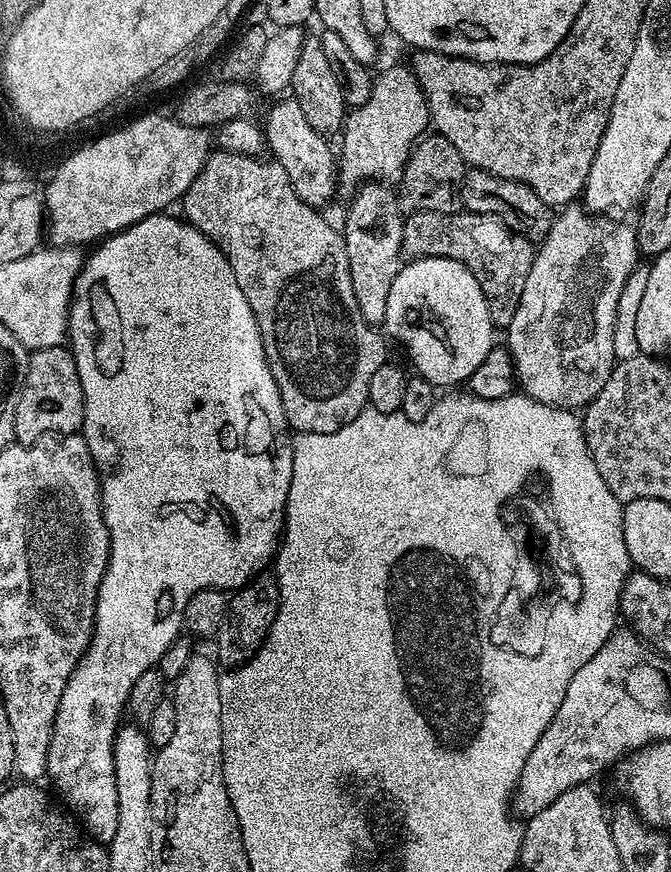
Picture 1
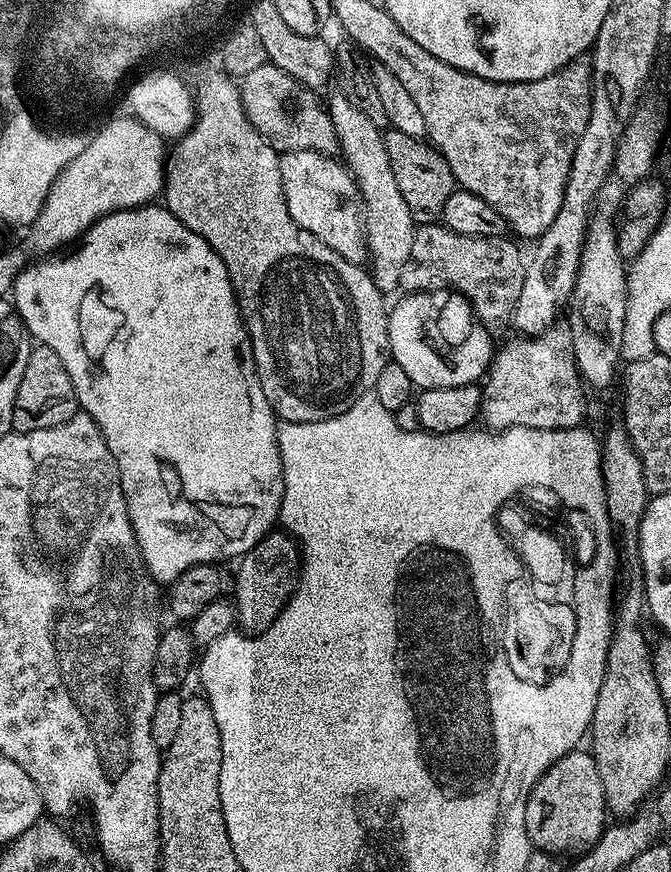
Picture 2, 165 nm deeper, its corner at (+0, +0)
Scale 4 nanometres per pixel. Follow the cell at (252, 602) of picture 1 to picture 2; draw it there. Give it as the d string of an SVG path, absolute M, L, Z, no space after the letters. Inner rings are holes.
M273 530L255 544L245 556L239 557L240 569L236 572L236 623L245 633L265 632L276 621L278 614L284 611L284 604L296 591L298 573L302 567L302 548L283 530Z

